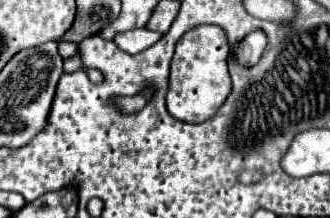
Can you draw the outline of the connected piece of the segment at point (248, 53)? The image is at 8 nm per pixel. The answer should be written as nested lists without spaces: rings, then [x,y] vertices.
[[[257,30],[257,32],[251,32],[243,42],[237,44],[235,56],[243,66],[253,66],[261,60],[265,48],[267,48],[267,36],[265,32]]]

